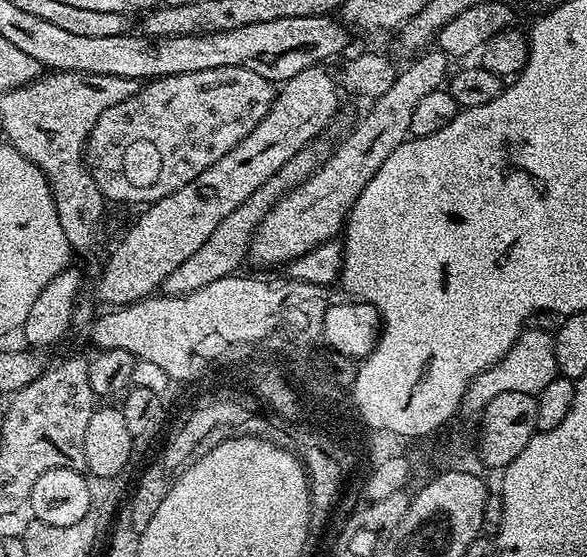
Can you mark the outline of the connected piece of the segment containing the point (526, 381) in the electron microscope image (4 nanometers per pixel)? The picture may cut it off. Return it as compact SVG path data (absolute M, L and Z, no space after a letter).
M523 329L516 344L512 344L512 348L504 352L499 362L492 364L471 380L464 399L467 407L470 405L481 408L492 400L492 396L500 392L528 392L536 396L547 384L552 384L554 378L559 377L553 333L549 329L547 331L530 329Z

